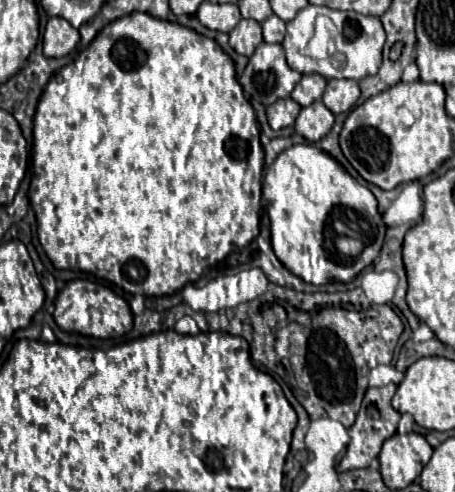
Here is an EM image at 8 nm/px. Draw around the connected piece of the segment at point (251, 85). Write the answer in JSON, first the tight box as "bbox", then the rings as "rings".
{"bbox":[239,42,301,106],"rings":[[[263,42],[249,58],[239,82],[247,96],[263,106],[269,106],[281,98],[287,98],[299,80],[301,74],[291,70],[285,62],[283,46]]]}

